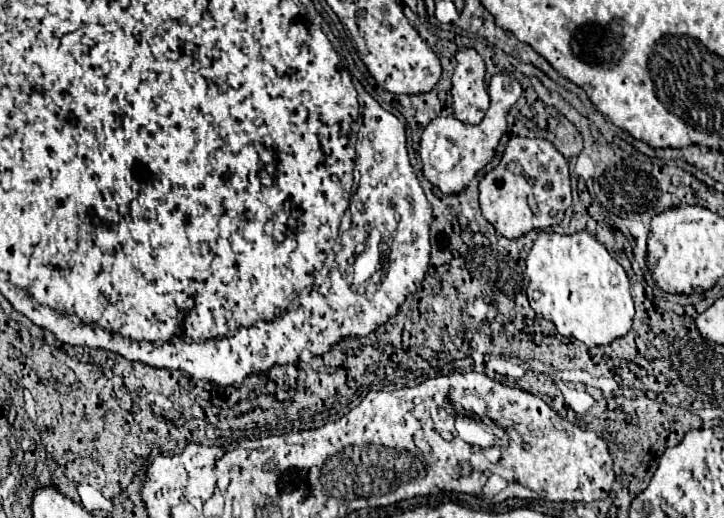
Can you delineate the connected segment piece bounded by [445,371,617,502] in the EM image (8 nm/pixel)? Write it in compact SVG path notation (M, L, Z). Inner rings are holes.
M471 371L470 373L453 373L445 384L451 386L449 394L455 400L453 404L469 408L469 412L477 414L479 418L489 418L495 424L503 426L511 438L511 446L503 450L503 476L509 480L509 486L503 494L491 498L491 502L501 502L505 498L545 498L551 502L593 502L593 500L605 500L611 494L611 488L615 484L615 470L613 470L613 458L609 454L609 446L603 438L599 438L591 430L581 430L579 426L567 422L557 412L553 412L539 396L509 388L499 384L497 380L491 380L487 375ZM451 376L461 376L459 382L451 382Z

